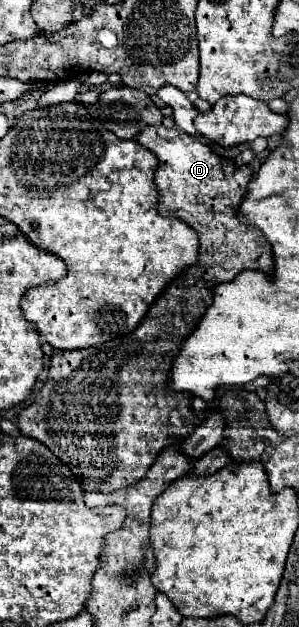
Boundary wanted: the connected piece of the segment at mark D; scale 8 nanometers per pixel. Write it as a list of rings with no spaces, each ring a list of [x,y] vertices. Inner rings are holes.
[[[147,125],[139,133],[137,141],[159,159],[159,171],[155,175],[155,183],[159,185],[161,193],[159,213],[177,217],[197,231],[199,259],[195,265],[183,269],[183,273],[179,273],[165,289],[169,305],[151,305],[137,329],[121,337],[115,347],[109,341],[99,347],[87,347],[79,351],[53,351],[45,385],[39,389],[35,403],[27,405],[21,411],[17,421],[21,435],[41,441],[63,463],[67,463],[73,475],[81,479],[83,491],[109,493],[119,487],[137,483],[155,463],[161,449],[185,439],[187,435],[191,435],[193,427],[203,421],[205,413],[193,411],[193,397],[189,393],[175,395],[167,389],[169,369],[175,355],[179,353],[179,345],[195,329],[203,311],[211,303],[213,287],[217,283],[233,281],[243,269],[261,269],[265,273],[271,273],[273,267],[271,249],[265,243],[263,235],[251,225],[239,223],[235,217],[239,203],[247,195],[249,181],[253,179],[253,169],[249,165],[237,165],[235,159],[217,155],[207,143],[175,127],[167,129],[163,125]]]

